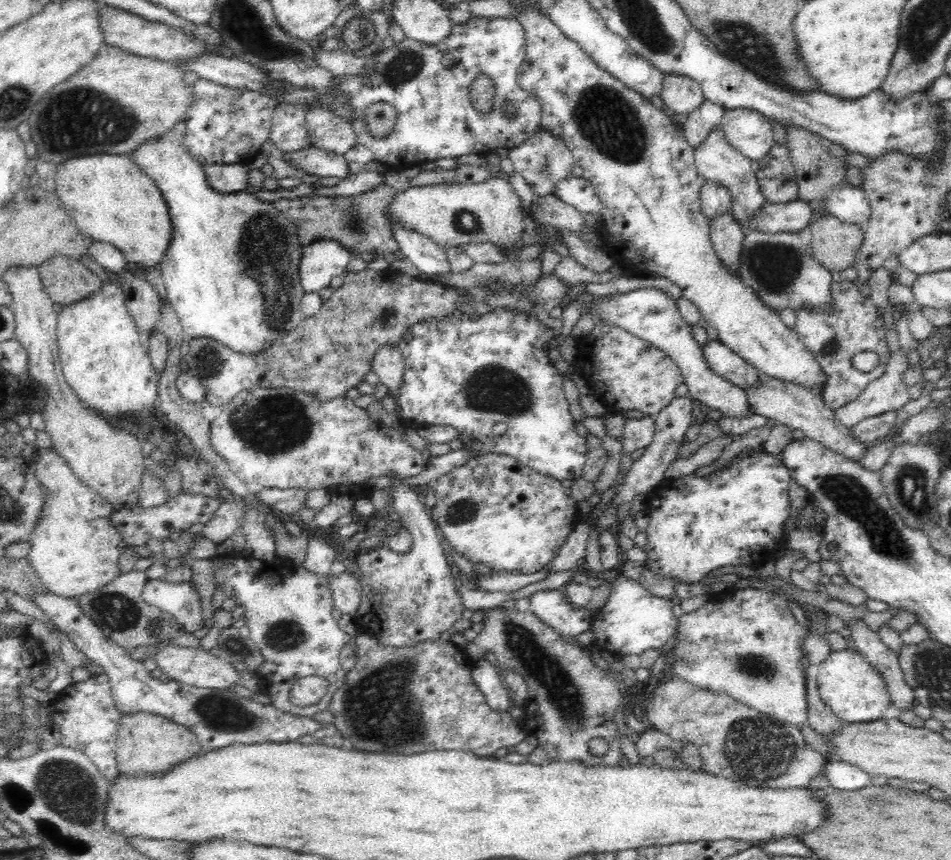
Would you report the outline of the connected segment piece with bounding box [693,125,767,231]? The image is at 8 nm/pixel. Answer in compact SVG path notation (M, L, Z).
M721 125L714 127L705 142L694 149L693 157L698 175L702 179L728 187L731 196L731 205L728 211L738 221L739 226L744 231L748 231L748 222L767 203L757 178L756 164L732 148L725 138Z

